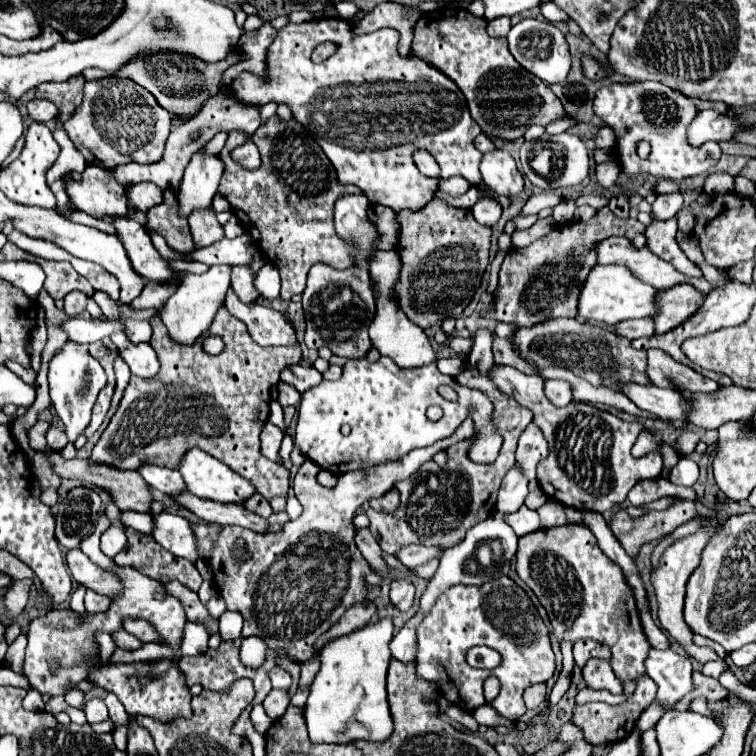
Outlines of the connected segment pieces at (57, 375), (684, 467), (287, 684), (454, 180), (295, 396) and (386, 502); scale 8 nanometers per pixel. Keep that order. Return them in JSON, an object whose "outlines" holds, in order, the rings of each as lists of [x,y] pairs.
{"outlines":[[[[66,343],[62,349],[58,349],[58,353],[50,361],[48,383],[50,383],[52,405],[66,427],[68,441],[74,443],[90,423],[90,411],[100,389],[106,385],[106,373],[100,367],[100,363],[88,353],[88,345]]],[[[680,457],[680,461],[670,471],[670,481],[674,485],[692,487],[698,479],[698,465],[692,457]]],[[[274,667],[270,673],[270,679],[272,679],[272,687],[274,689],[290,689],[292,687],[292,675],[282,669],[282,667]]],[[[450,177],[450,179],[442,179],[440,183],[440,191],[452,195],[452,197],[460,197],[470,189],[470,185],[466,183],[466,179],[462,177]]],[[[280,381],[280,405],[288,407],[288,405],[298,405],[300,401],[300,393],[296,387]]],[[[392,489],[384,497],[370,501],[372,509],[384,511],[384,513],[394,513],[394,509],[398,509],[398,505],[400,505],[400,493],[398,493],[398,489]]]]}

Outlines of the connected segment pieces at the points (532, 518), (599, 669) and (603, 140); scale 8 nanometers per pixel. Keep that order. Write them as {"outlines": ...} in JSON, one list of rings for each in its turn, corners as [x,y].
{"outlines":[[[[522,505],[514,515],[508,515],[506,519],[508,519],[508,523],[512,525],[512,529],[514,529],[514,533],[516,533],[518,537],[526,535],[528,531],[540,529],[538,513],[536,513],[534,509],[528,509],[526,505]]],[[[588,659],[582,669],[582,677],[590,689],[608,689],[618,695],[622,693],[622,683],[618,683],[610,663],[604,659]]],[[[610,125],[600,127],[594,141],[596,141],[596,147],[600,147],[600,149],[612,149],[614,147],[614,131],[612,131],[612,127]]]]}

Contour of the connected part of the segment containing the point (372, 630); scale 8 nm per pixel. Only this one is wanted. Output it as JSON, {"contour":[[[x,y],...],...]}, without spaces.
{"contour":[[[380,619],[376,623],[370,623],[350,635],[338,637],[328,641],[320,651],[320,671],[316,673],[312,685],[308,703],[304,707],[304,719],[306,729],[312,743],[354,743],[354,741],[370,741],[370,743],[384,743],[392,735],[392,715],[386,699],[386,671],[390,663],[390,649],[388,643],[392,639],[394,625],[390,619]]]}

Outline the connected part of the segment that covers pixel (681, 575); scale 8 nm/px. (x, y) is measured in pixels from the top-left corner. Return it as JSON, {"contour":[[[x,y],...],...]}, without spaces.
{"contour":[[[708,527],[708,529],[702,529],[698,531],[696,535],[692,537],[686,537],[686,539],[680,539],[676,541],[672,547],[668,547],[662,555],[662,561],[660,561],[660,567],[656,569],[656,573],[652,573],[652,585],[656,589],[656,597],[658,597],[658,617],[660,617],[660,627],[664,631],[668,631],[668,635],[672,639],[676,639],[678,643],[682,643],[686,647],[686,653],[700,661],[700,663],[706,663],[706,661],[716,661],[718,655],[710,649],[710,647],[696,647],[692,643],[692,633],[690,633],[690,627],[686,625],[684,621],[684,587],[686,587],[686,581],[690,577],[690,573],[698,567],[700,563],[700,551],[706,543],[706,539],[710,539],[710,535],[716,531],[716,527]]]}

